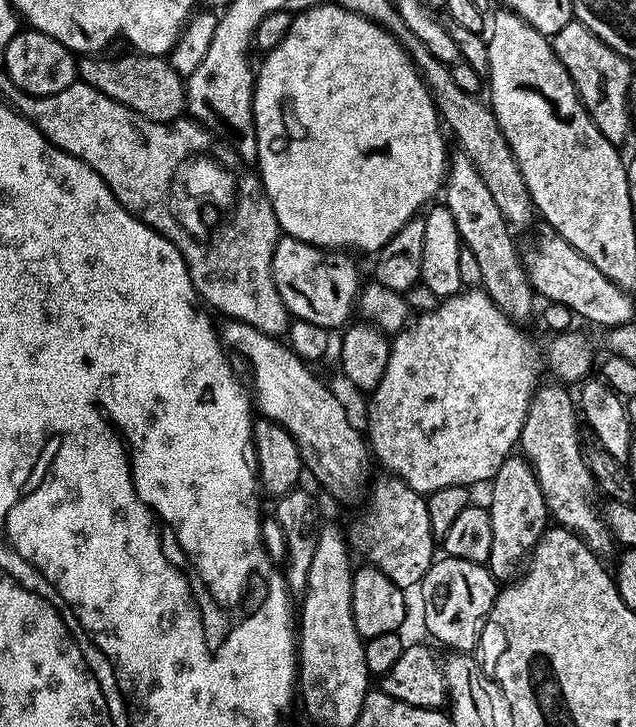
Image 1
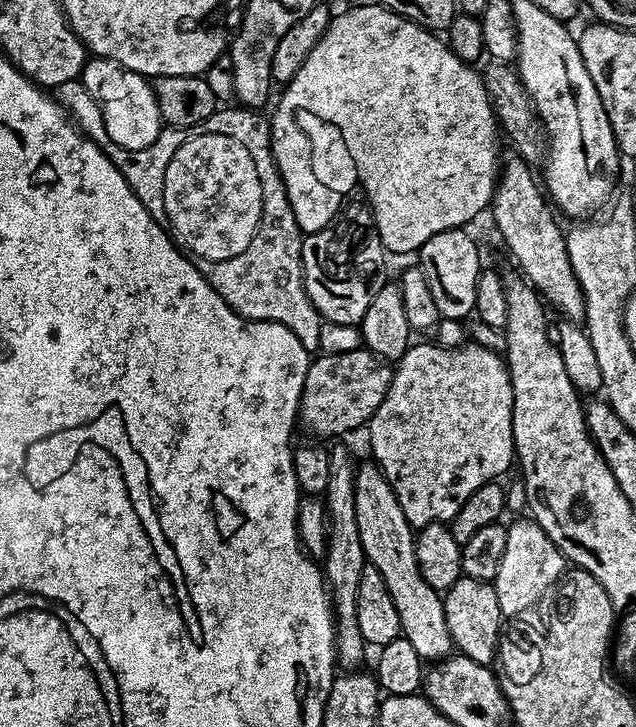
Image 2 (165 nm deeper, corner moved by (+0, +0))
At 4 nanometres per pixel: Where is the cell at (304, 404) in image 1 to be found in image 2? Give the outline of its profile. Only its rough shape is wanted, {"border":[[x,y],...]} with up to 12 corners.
{"border":[[375,463],[356,470],[364,559],[421,660],[453,651],[412,523]]}

